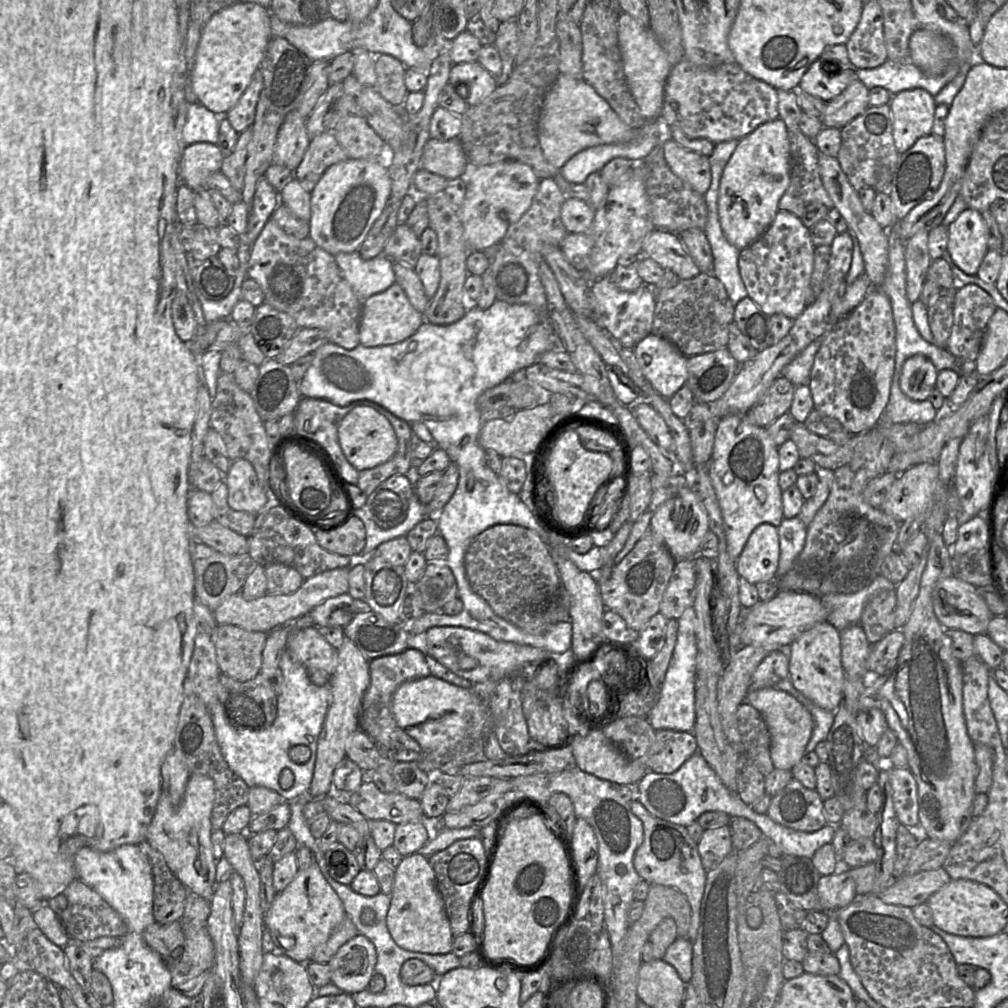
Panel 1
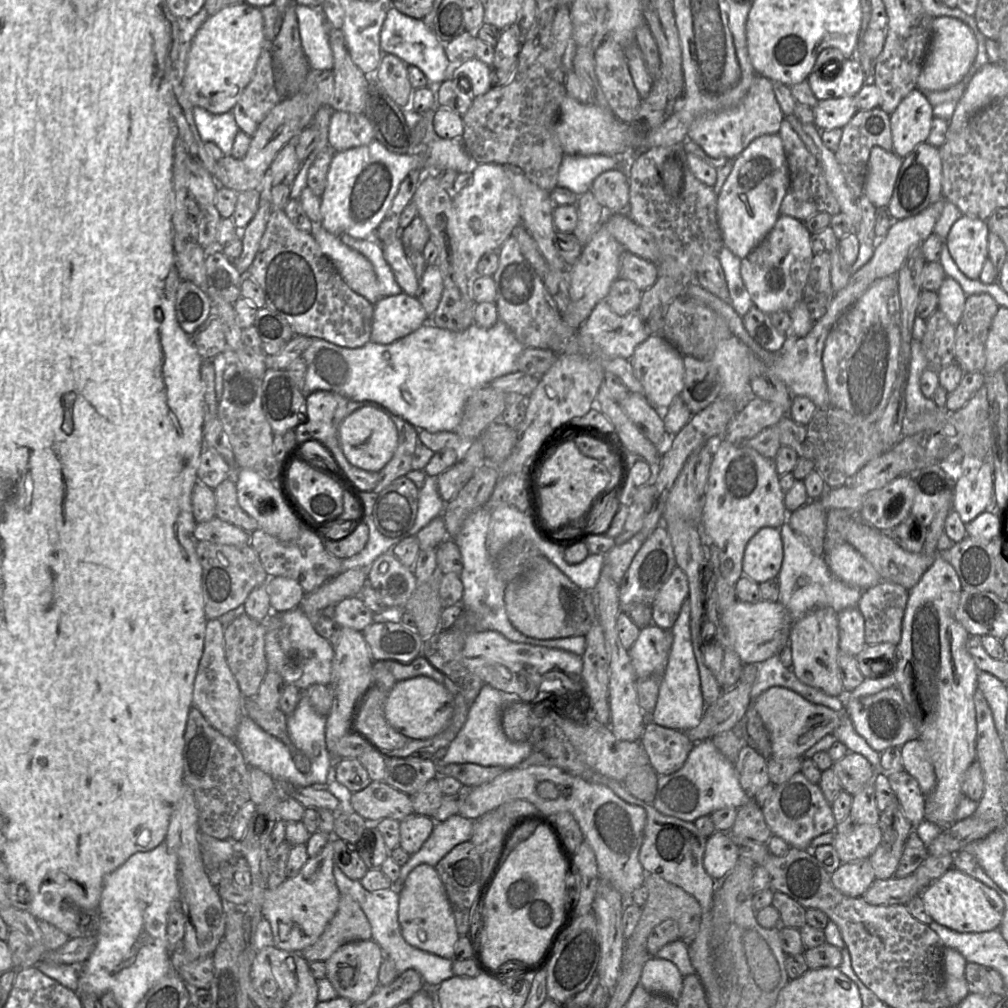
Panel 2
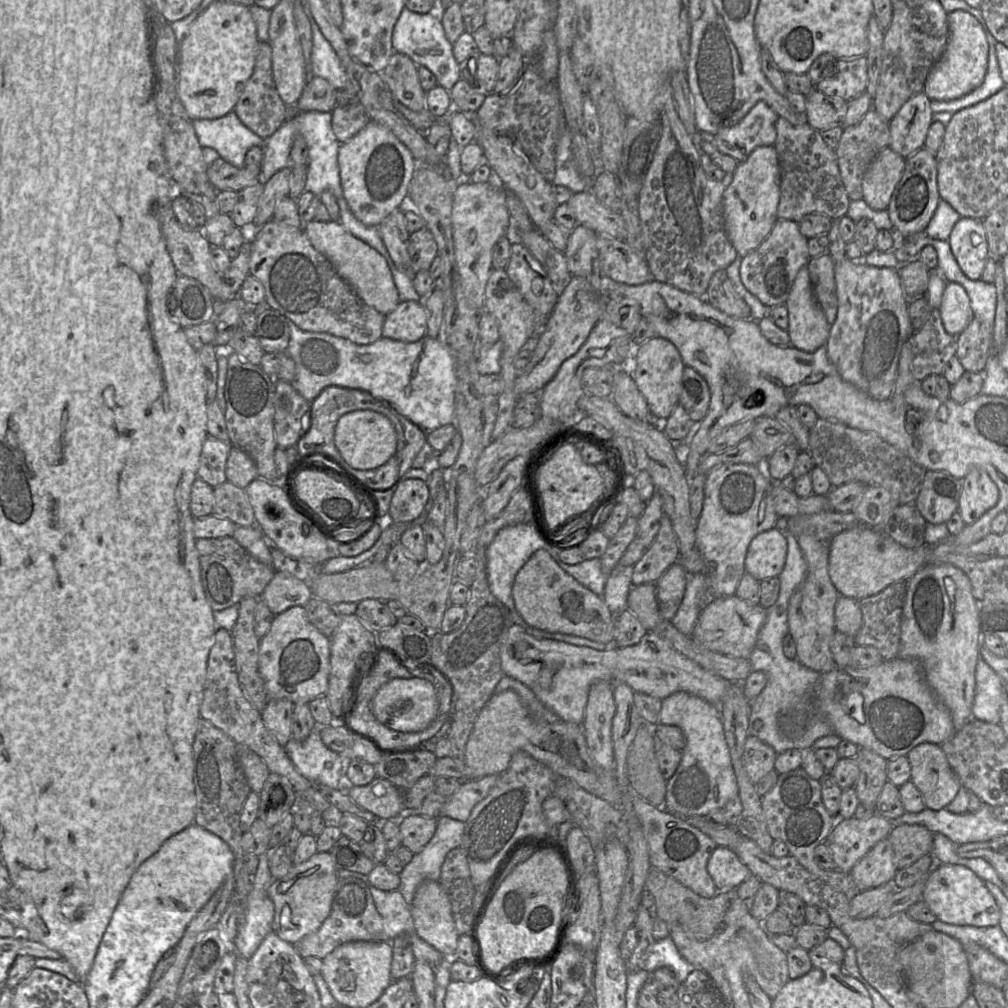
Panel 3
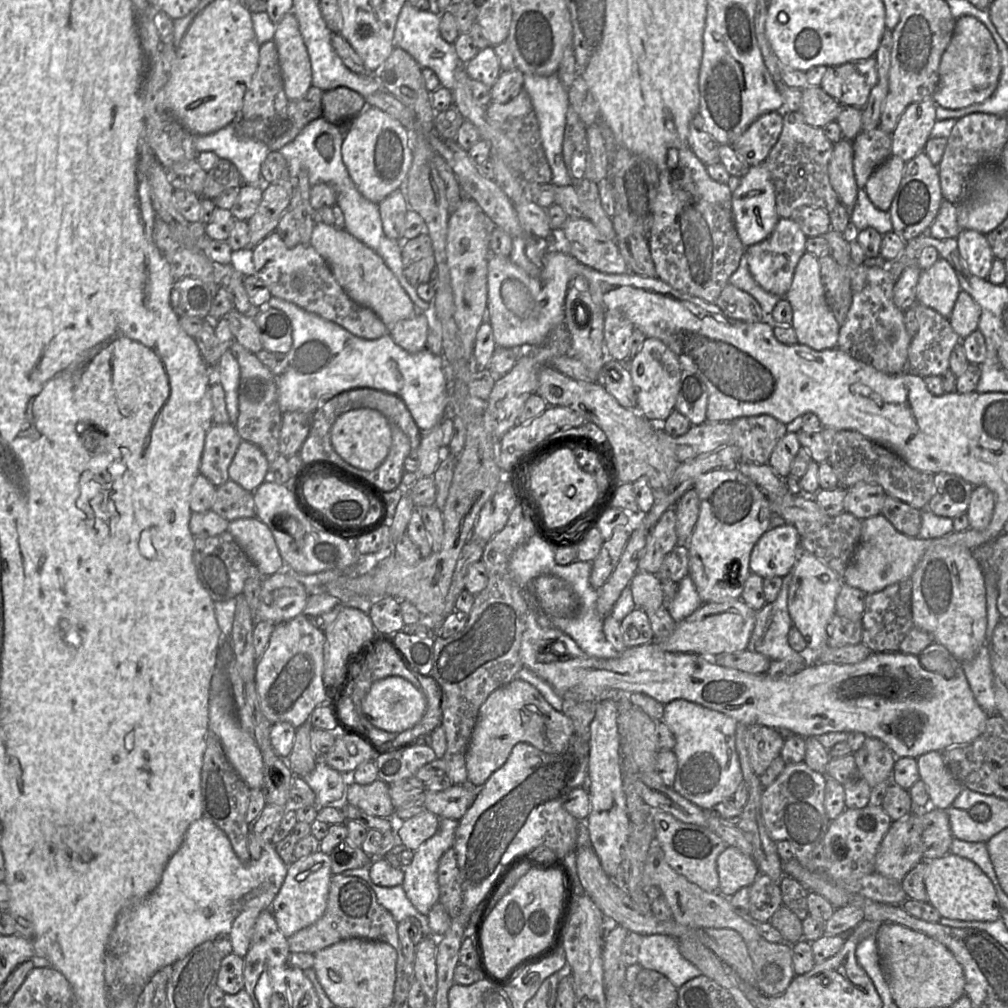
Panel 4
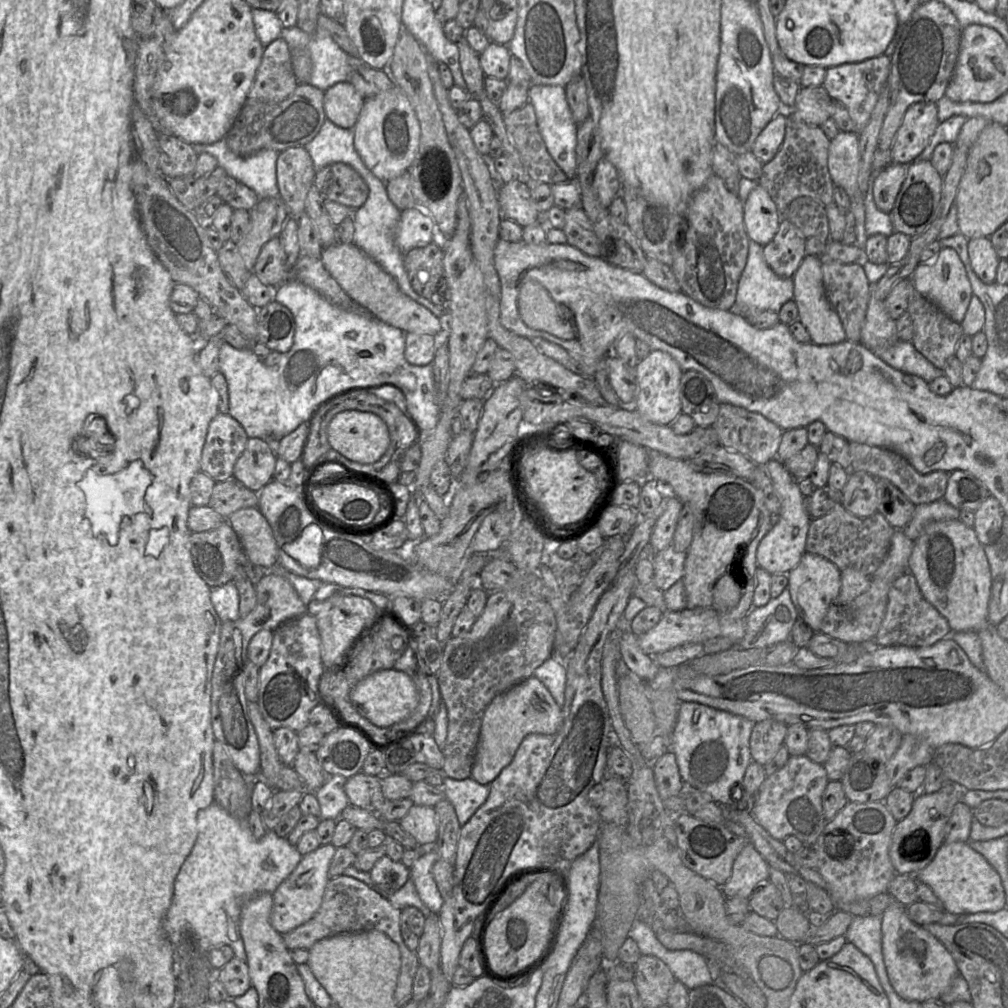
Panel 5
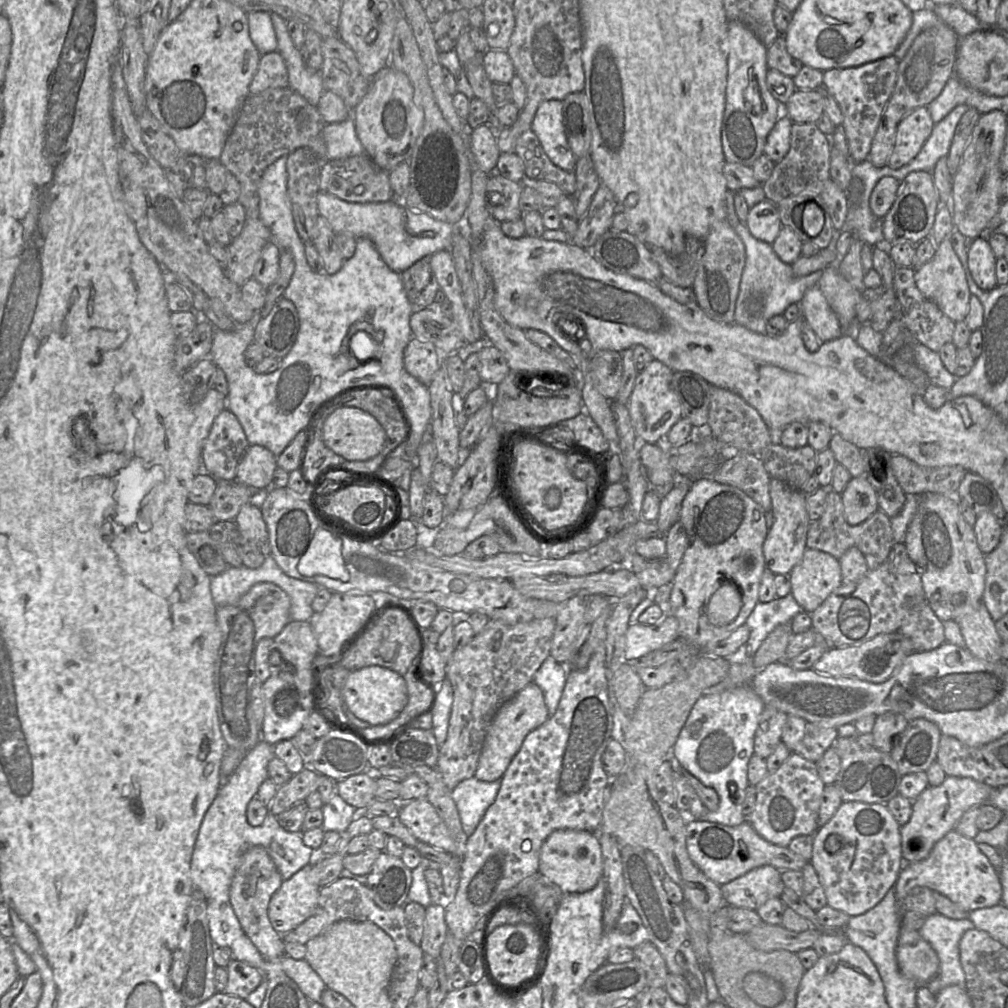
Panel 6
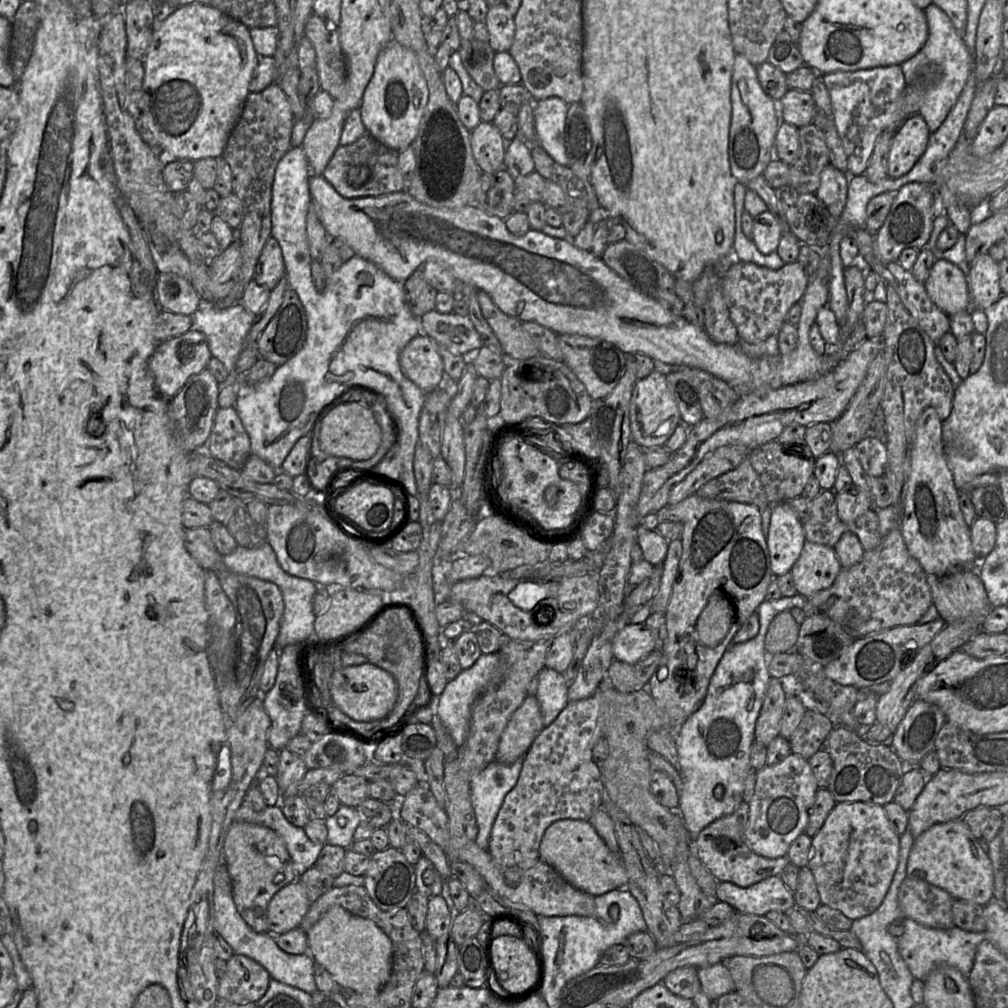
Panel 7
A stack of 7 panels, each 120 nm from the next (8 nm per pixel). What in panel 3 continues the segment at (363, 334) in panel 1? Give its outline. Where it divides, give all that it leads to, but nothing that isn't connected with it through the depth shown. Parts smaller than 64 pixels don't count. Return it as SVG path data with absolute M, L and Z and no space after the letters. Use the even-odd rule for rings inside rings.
M400 301L384 318L382 337L417 342L427 335L427 311L421 301Z

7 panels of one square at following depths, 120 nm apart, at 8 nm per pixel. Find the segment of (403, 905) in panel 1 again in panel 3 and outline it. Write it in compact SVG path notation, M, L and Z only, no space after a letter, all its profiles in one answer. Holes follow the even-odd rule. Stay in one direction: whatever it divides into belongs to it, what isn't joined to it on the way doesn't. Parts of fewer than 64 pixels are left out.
M423 881L414 894L410 910L416 934L445 958L453 958L459 935L450 899L441 884Z

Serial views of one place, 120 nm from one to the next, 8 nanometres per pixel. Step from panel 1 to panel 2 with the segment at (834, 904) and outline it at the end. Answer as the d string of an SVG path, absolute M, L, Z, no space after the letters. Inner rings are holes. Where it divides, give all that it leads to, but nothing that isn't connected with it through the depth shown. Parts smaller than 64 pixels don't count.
M869 858L842 863L831 874L835 888L849 897L862 897L875 881L875 874Z

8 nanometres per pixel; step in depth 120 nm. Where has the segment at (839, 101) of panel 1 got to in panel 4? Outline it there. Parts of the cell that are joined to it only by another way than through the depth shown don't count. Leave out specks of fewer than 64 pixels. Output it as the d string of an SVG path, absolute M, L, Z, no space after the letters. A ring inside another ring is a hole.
M806 86L802 89L799 112L807 124L823 128L836 121L841 109L842 105L820 86Z

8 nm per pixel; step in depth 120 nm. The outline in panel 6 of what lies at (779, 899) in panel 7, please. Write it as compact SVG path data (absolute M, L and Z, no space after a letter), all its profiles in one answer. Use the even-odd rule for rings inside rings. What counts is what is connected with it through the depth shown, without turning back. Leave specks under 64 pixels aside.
M771 865L754 868L720 886L725 904L755 911L769 899L780 897L784 887L781 871Z

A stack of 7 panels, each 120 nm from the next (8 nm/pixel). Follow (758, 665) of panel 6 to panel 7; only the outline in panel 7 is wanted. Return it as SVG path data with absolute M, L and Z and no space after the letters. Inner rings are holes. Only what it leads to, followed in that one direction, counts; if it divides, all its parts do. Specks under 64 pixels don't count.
M790 610L778 613L766 633L764 647L768 656L793 651L798 639L800 625Z

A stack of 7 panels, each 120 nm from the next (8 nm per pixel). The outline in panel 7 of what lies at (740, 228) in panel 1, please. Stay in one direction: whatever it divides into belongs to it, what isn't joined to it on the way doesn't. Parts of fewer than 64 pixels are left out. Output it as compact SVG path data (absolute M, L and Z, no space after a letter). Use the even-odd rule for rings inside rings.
M770 210L753 217L752 240L763 254L777 252L784 231L784 224Z

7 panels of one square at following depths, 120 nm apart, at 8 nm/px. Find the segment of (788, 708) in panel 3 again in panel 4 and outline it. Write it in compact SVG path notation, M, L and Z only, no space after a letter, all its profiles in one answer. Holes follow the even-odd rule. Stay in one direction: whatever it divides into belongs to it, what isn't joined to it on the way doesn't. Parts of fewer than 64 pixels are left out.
M791 572L782 578L775 601L766 603L756 612L756 623L747 650L773 660L806 661L807 655L795 652L788 643L792 620L788 611L788 589Z

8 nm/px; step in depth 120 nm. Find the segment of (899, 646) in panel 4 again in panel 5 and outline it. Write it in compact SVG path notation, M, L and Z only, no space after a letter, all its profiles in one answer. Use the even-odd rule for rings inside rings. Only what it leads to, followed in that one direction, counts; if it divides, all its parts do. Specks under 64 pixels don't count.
M906 572L890 587L885 616L873 641L879 647L930 647L952 633L947 620L923 597L915 577Z

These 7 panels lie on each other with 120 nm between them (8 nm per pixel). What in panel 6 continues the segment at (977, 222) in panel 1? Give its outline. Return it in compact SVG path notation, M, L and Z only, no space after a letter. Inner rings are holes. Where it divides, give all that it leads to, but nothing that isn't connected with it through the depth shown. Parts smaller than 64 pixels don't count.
M976 238L968 245L968 267L973 280L984 291L997 286L996 261L987 239Z

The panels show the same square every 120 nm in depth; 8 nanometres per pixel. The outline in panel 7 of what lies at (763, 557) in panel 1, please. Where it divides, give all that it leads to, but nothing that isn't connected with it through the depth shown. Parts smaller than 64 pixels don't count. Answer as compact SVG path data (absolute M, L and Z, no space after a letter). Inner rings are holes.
M788 503L770 507L771 520L766 537L770 568L774 577L782 576L792 569L799 559L805 539L803 522Z

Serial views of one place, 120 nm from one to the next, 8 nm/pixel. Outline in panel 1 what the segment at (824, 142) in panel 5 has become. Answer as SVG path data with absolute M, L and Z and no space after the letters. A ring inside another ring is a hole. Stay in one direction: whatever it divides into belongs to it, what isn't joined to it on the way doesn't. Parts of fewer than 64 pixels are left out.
M800 128L788 130L791 152L791 181L778 208L801 217L807 205L813 202L824 204L829 210L834 207L833 201L823 186L818 162L818 149L814 141L805 136Z

